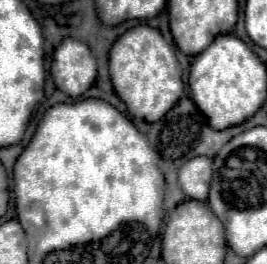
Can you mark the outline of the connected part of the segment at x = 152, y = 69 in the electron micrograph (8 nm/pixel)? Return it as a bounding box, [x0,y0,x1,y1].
[110,24,184,122]

